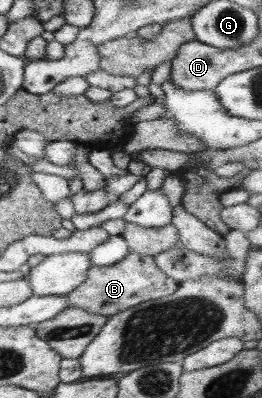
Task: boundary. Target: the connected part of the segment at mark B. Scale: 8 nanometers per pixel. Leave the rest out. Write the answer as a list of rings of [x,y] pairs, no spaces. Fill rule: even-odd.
[[[130,251],[118,264],[92,266],[84,278],[84,283],[67,295],[67,301],[70,307],[110,317],[143,302],[164,298],[176,292],[178,287],[176,280],[164,275],[156,266],[153,256]]]

